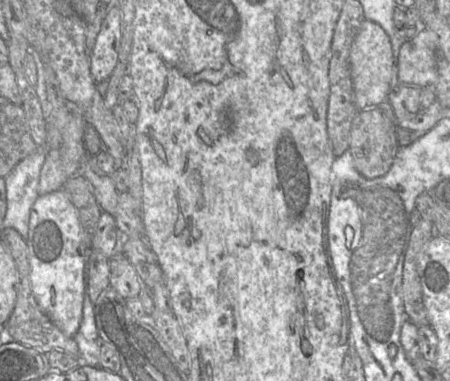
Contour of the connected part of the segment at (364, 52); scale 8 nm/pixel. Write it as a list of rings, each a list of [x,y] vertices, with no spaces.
[[[362,21],[350,48],[349,69],[358,110],[377,108],[387,100],[391,90],[393,54],[388,35],[377,23]]]

